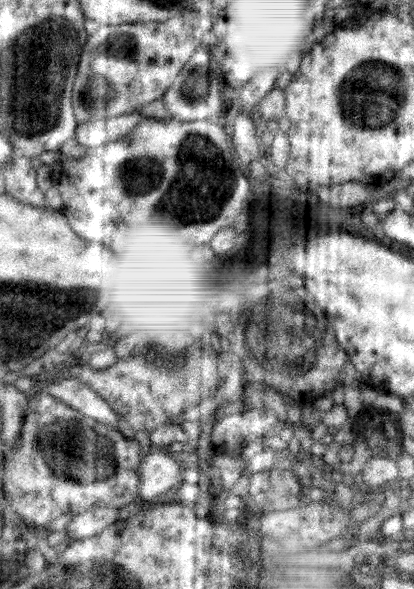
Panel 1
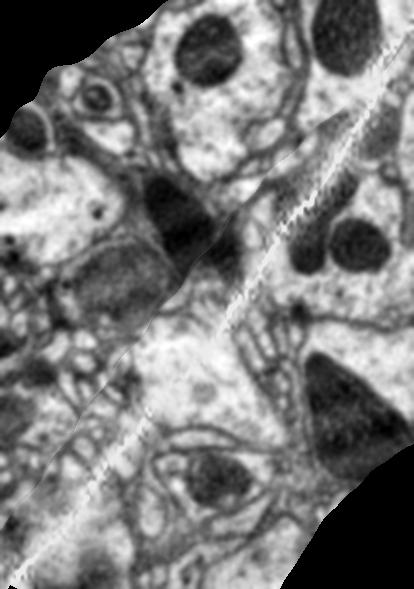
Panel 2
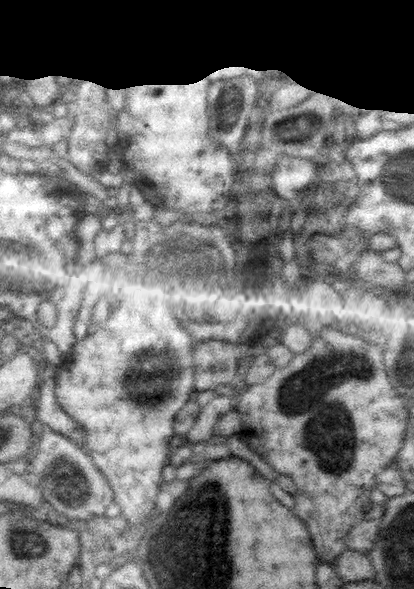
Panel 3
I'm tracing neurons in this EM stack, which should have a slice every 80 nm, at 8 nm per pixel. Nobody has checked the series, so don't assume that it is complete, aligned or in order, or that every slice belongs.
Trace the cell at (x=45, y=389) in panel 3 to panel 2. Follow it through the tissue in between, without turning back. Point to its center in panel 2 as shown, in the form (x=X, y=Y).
(x=202, y=438)

